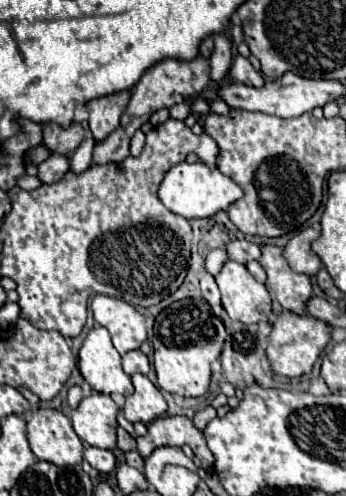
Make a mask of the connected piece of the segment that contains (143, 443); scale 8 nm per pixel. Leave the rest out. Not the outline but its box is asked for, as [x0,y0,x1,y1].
[136,416,214,472]

